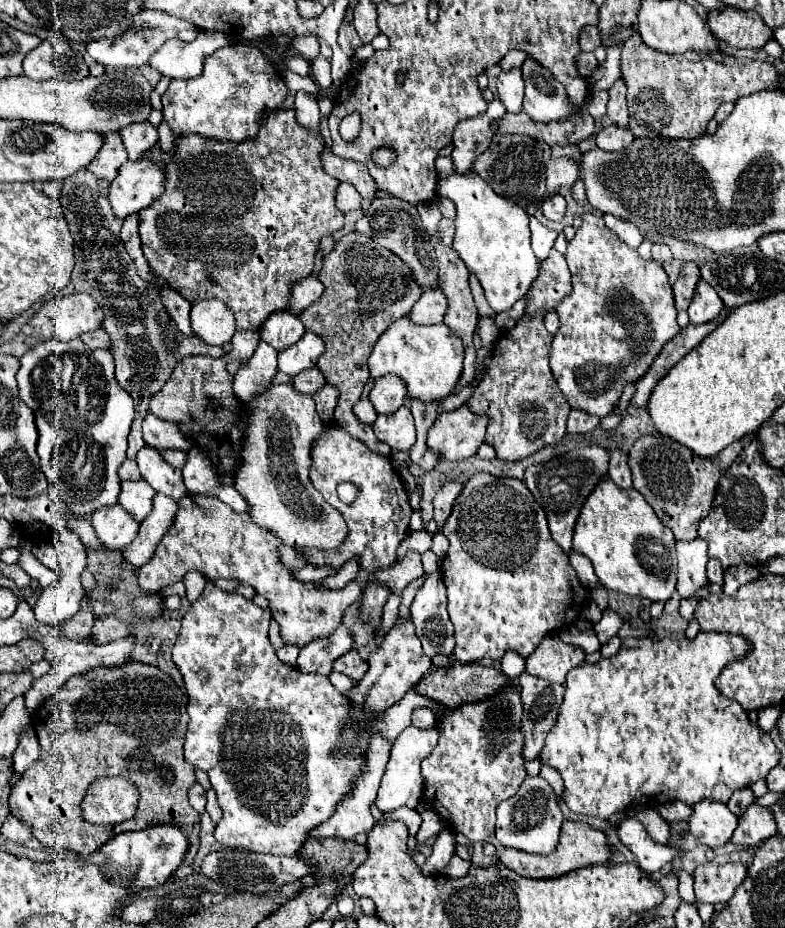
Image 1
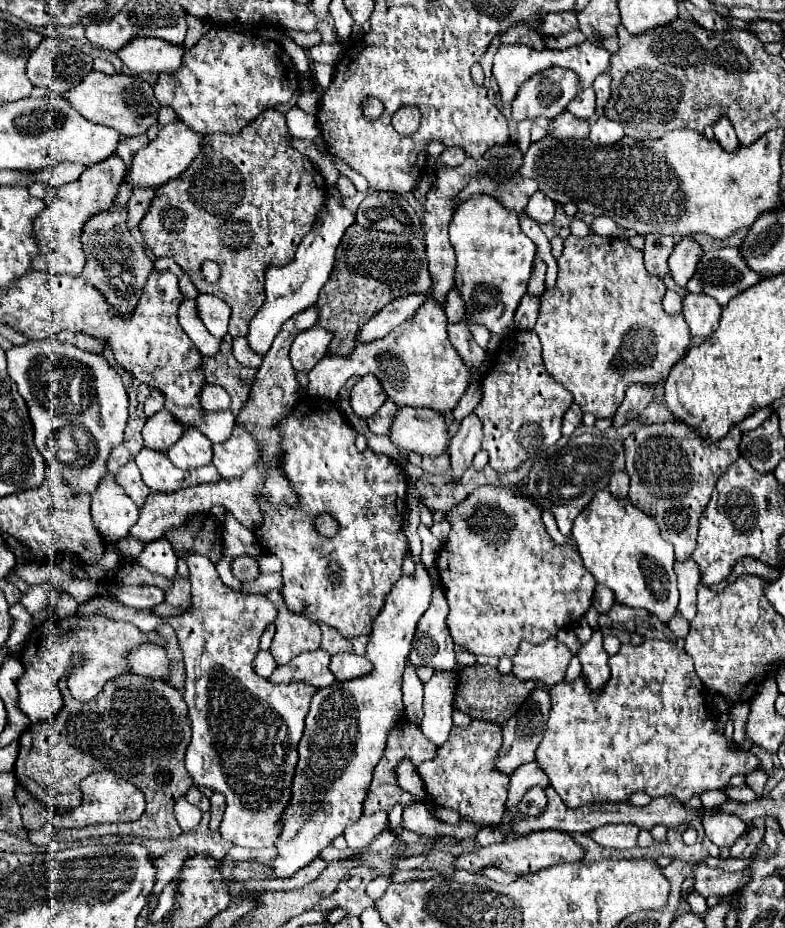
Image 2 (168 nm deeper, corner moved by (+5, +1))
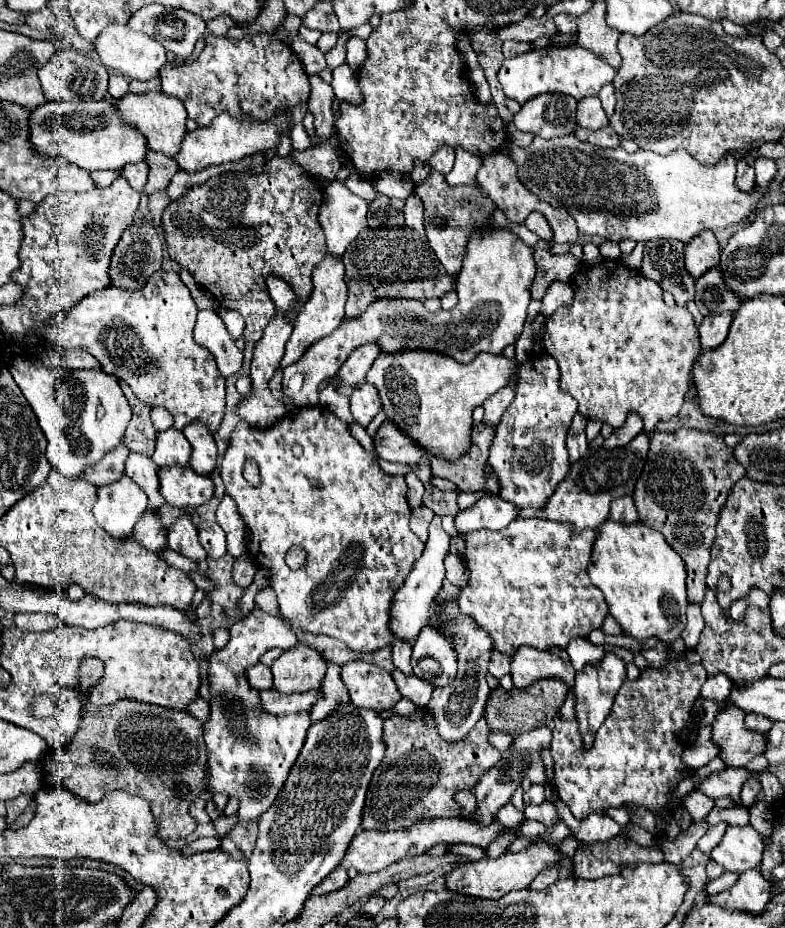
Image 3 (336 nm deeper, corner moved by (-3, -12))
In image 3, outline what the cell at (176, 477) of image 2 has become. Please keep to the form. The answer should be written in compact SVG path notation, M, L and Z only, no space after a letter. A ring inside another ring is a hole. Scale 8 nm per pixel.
M165 466L159 472L161 494L177 508L197 508L213 498L213 480L189 466Z

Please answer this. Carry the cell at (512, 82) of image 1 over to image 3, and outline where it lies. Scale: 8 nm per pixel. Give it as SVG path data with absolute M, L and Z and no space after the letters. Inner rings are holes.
M577 44L569 46L545 46L541 50L529 50L515 58L505 58L499 70L499 82L507 98L525 104L527 100L543 94L543 92L561 92L569 94L575 100L583 100L587 96L597 96L601 86L609 84L615 76L615 68L603 62L591 50L585 50Z

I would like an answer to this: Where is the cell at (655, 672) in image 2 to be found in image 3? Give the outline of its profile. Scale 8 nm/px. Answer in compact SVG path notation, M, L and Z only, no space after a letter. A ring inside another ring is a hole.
M673 660L661 668L643 670L639 680L621 686L611 716L599 728L593 748L583 750L581 734L577 730L577 720L565 722L559 718L553 720L553 740L551 740L551 756L555 760L555 790L559 798L571 808L573 816L583 820L591 812L605 812L609 806L623 806L625 802L647 806L659 812L671 798L671 790L681 782L681 770L687 766L681 762L683 742L679 740L679 730L693 722L691 706L701 692L703 682L707 680L707 672L701 664L689 664L685 660Z

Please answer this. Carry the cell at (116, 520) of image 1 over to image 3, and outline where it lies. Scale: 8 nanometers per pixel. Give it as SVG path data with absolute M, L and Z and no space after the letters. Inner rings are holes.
M127 474L113 484L97 488L93 514L97 524L115 538L125 538L133 532L137 520L147 508L147 498Z

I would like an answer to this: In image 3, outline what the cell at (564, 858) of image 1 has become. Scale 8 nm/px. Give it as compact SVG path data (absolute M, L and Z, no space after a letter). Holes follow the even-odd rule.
M537 842L531 844L529 848L513 854L507 852L499 858L483 858L483 860L473 860L473 862L465 862L465 864L457 864L449 874L445 874L445 888L451 892L459 892L465 896L473 896L473 898L487 898L487 900L499 900L501 896L505 896L511 890L517 888L527 888L535 876L551 862L559 860L561 862L561 870L563 874L567 872L567 876L571 874L571 860L563 858L555 846L547 844L547 842Z

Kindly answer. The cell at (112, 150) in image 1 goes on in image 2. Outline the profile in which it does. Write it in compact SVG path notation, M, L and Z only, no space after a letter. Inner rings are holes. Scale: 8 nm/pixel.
M117 153L113 157L107 157L105 161L87 167L81 177L73 183L61 185L61 187L49 187L45 195L45 209L39 213L35 221L37 239L41 243L39 257L33 259L33 269L47 271L47 273L67 273L67 275L79 275L85 265L85 255L81 251L81 227L83 223L99 211L105 211L111 207L113 197L117 195L117 187L123 183L125 177L125 163Z

